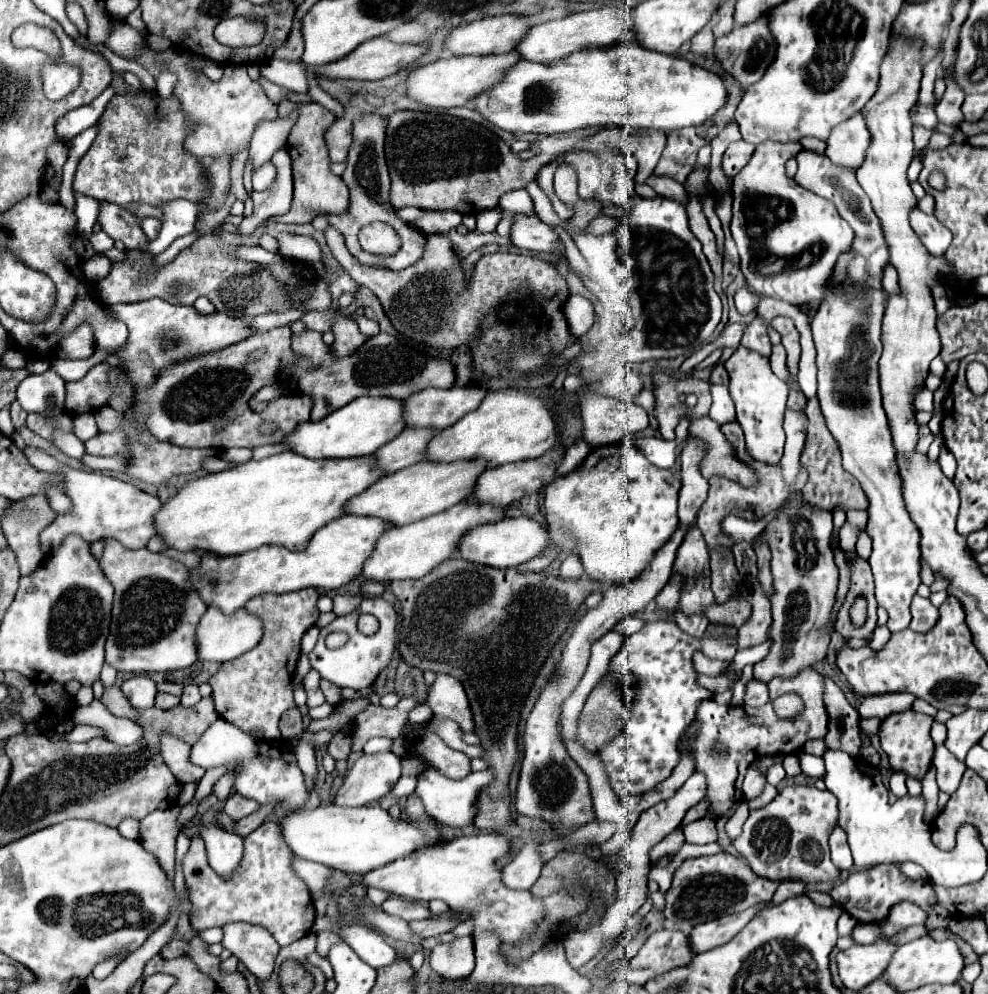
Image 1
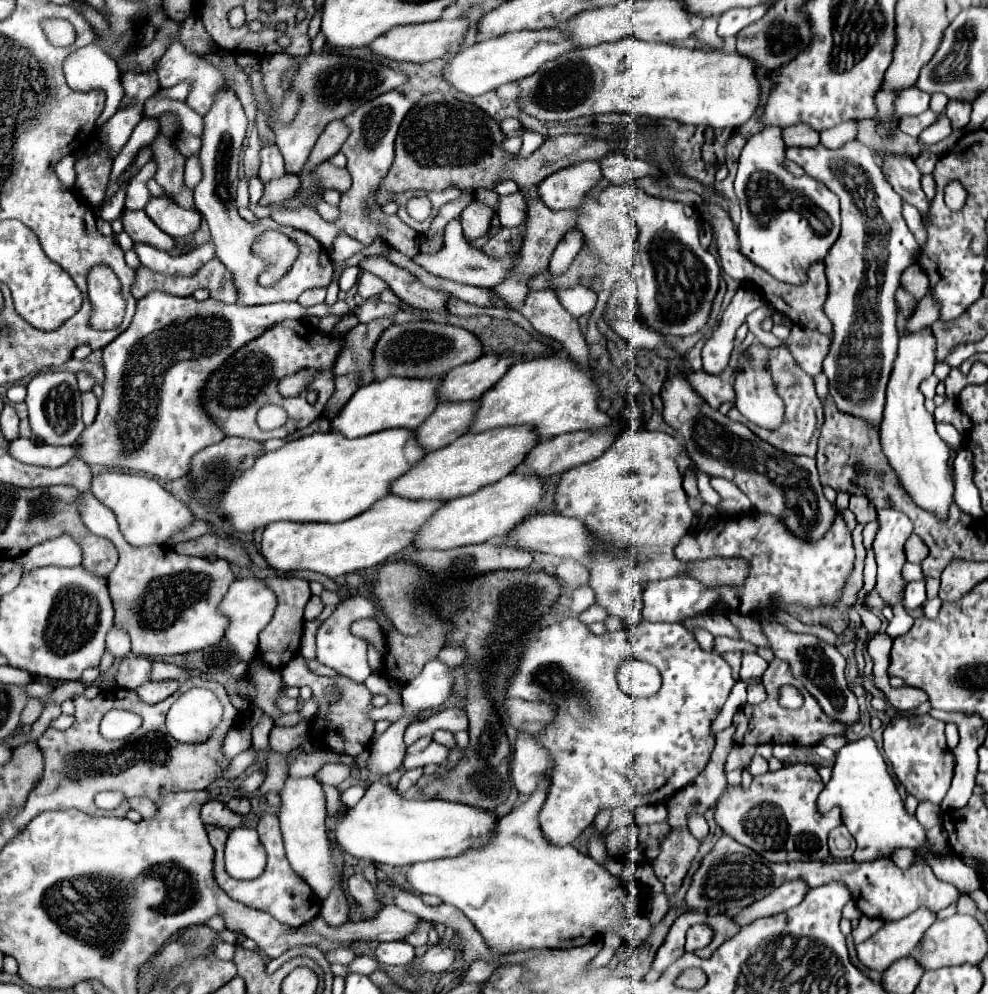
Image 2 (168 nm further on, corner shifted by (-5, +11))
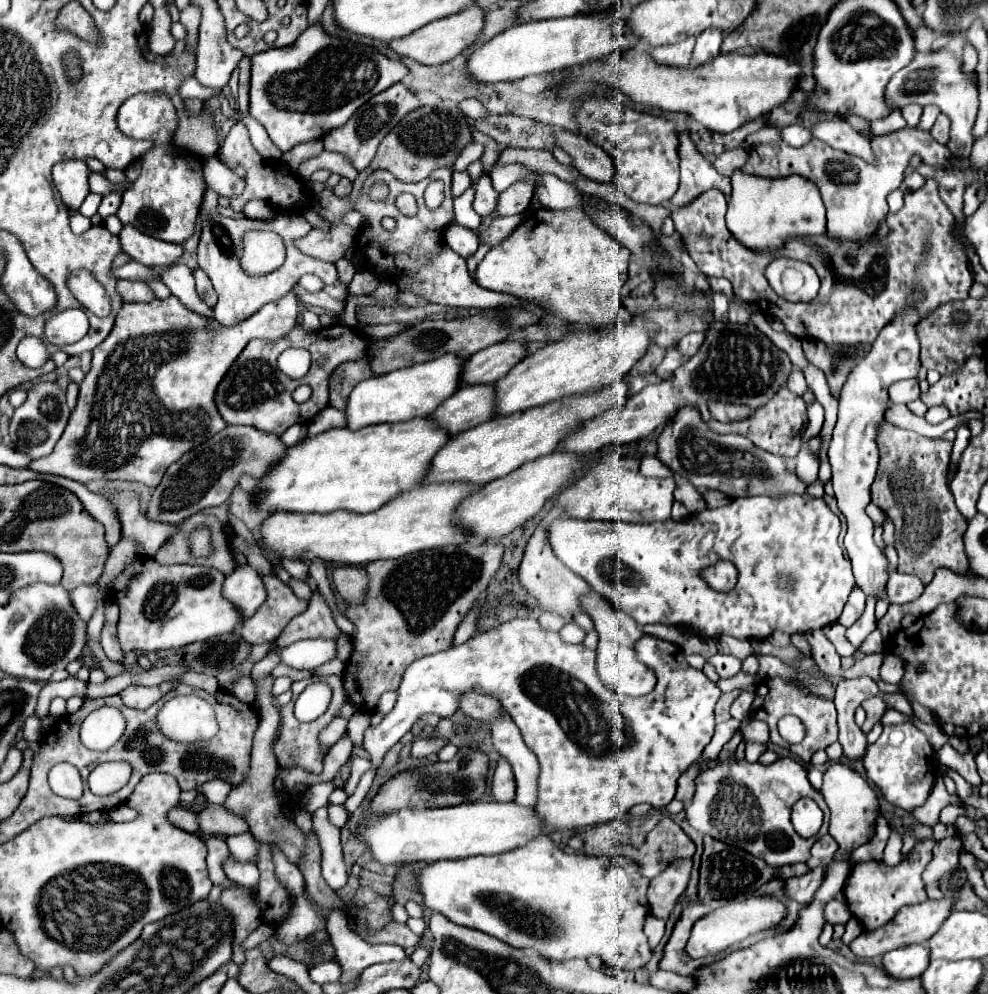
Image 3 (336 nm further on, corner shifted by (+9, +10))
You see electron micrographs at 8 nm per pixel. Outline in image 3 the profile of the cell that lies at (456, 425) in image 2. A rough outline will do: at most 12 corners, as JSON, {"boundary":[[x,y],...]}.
{"boundary":[[464,385],[434,411],[458,435],[492,419],[494,385]]}

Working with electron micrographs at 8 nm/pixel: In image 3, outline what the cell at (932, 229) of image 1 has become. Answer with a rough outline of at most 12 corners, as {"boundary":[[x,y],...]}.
{"boundary":[[842,119],[814,123],[812,135],[834,149],[874,159],[870,141]]}

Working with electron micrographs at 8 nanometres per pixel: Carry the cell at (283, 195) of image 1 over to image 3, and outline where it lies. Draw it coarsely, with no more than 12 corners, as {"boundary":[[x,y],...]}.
{"boundary":[[314,23],[252,57],[250,115],[284,153],[408,67]]}

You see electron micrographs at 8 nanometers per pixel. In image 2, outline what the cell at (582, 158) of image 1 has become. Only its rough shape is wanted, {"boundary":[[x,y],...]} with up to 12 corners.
{"boundary":[[584,160],[538,184],[548,208],[578,208],[600,180],[600,162]]}

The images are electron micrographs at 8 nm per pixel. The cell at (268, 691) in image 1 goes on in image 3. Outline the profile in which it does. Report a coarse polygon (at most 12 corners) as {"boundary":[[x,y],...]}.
{"boundary":[[276,575],[264,577],[268,599],[240,627],[250,643],[278,639],[304,613]]}

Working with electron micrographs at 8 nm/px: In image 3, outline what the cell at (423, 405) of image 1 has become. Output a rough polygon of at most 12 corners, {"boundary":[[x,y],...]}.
{"boundary":[[502,341],[472,355],[462,383],[496,383],[526,357]]}

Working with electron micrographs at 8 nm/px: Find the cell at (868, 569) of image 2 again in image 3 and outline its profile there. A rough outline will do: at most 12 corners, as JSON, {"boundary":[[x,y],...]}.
{"boundary":[[858,587],[850,595],[838,623],[854,625],[864,613],[866,595]]}

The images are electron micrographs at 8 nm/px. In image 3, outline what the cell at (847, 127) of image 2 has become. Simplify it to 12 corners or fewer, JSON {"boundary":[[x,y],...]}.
{"boundary":[[802,125],[780,129],[782,141],[792,147],[804,147],[812,133]]}

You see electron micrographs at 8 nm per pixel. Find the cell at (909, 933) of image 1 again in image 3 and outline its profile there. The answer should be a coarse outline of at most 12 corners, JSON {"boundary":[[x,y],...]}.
{"boundary":[[960,837],[942,839],[922,874],[928,897],[944,892],[938,879],[958,865]]}

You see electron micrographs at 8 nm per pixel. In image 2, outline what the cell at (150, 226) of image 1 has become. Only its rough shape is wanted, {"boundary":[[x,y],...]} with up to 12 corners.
{"boundary":[[166,198],[144,212],[172,238],[194,232],[196,216]]}

